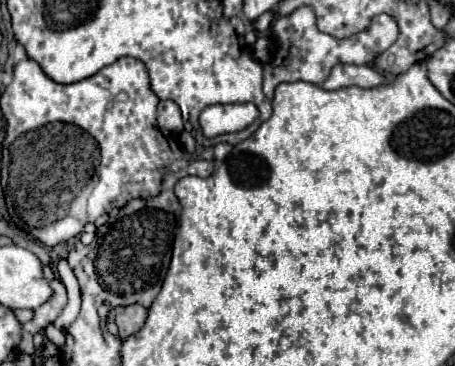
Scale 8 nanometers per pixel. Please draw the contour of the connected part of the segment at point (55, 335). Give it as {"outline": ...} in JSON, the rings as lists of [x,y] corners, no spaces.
{"outline":[[[49,324],[45,328],[45,336],[53,342],[58,348],[65,344],[65,336],[63,331],[57,329],[53,324]]]}

